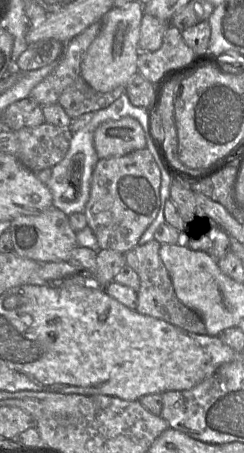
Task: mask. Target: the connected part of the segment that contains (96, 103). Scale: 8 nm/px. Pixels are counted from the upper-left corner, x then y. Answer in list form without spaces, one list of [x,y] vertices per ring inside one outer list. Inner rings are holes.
[[[79,76],[74,83],[68,86],[59,96],[59,103],[71,119],[88,112],[96,112],[108,107],[125,92],[125,86],[102,93],[90,87],[85,80]]]

